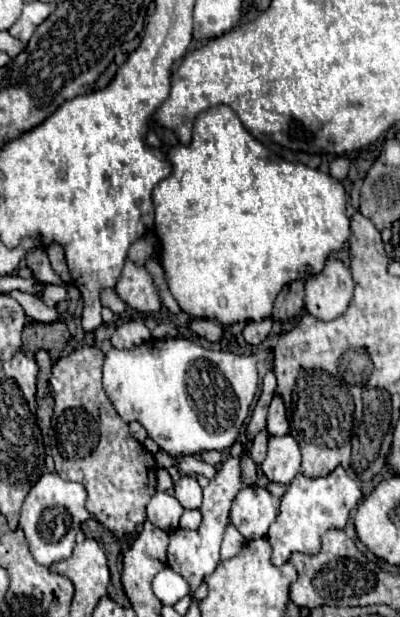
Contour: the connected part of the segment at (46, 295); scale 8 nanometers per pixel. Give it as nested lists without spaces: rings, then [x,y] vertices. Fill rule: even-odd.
[[[47,284],[45,286],[45,290],[43,290],[43,294],[41,294],[41,298],[43,298],[43,302],[47,304],[47,306],[55,306],[57,302],[61,302],[61,300],[65,300],[65,288],[63,286],[57,286],[57,284]]]

